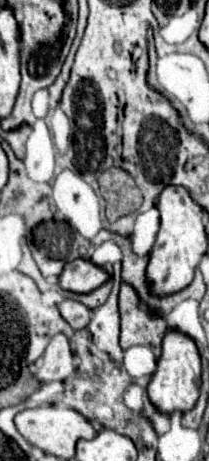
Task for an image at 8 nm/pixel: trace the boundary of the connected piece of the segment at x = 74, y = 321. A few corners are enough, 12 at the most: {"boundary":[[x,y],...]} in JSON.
{"boundary":[[74,299],[58,311],[74,331],[86,327],[92,311]]}

